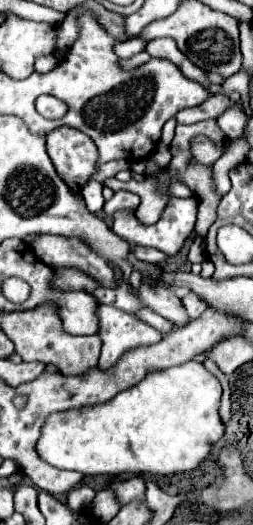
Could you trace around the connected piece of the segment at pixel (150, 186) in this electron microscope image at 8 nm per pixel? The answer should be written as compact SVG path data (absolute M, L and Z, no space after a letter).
M164 172L164 174L162 174L162 182L164 182L164 186L166 186L164 192L158 190L154 178L130 180L130 182L120 182L120 180L116 180L116 178L104 180L104 184L106 184L108 188L112 188L112 190L130 190L130 192L134 192L134 194L140 196L142 202L140 202L140 206L138 206L136 216L138 216L140 222L144 222L144 224L154 224L154 222L160 218L160 214L162 214L162 210L164 210L164 206L166 206L166 202L168 202L170 172Z

